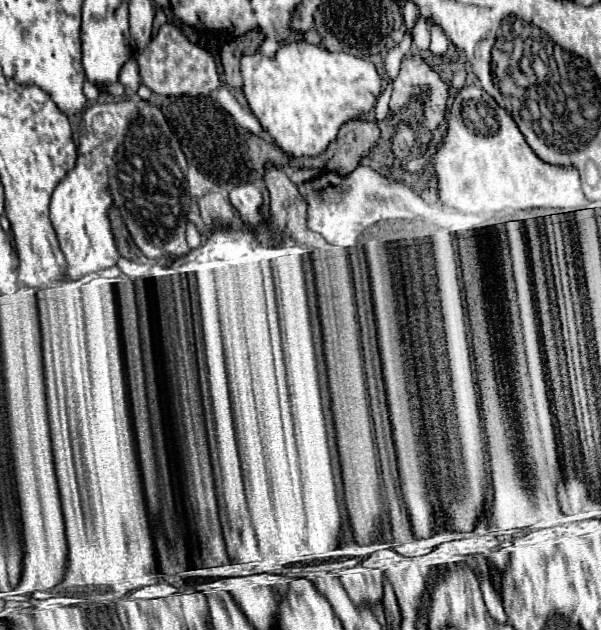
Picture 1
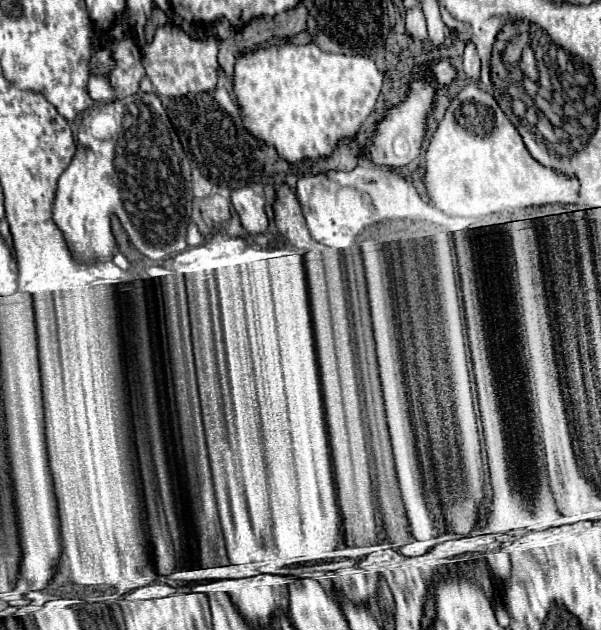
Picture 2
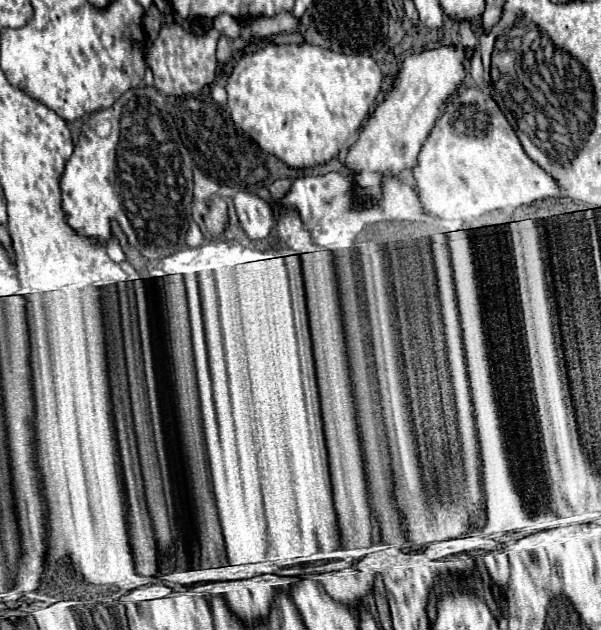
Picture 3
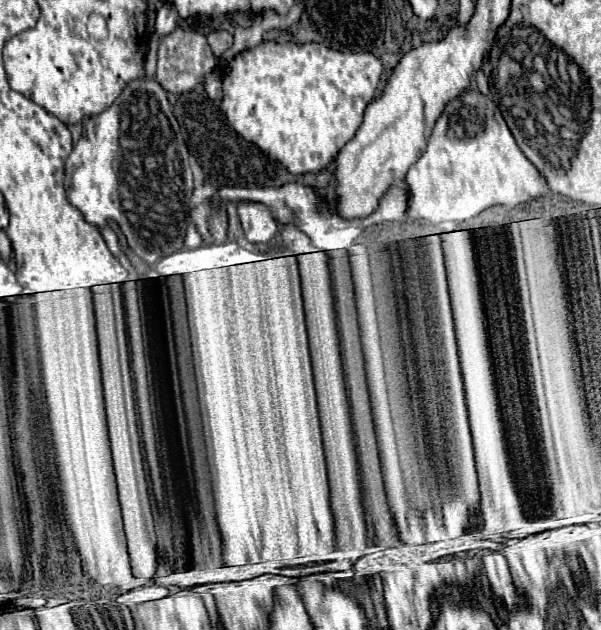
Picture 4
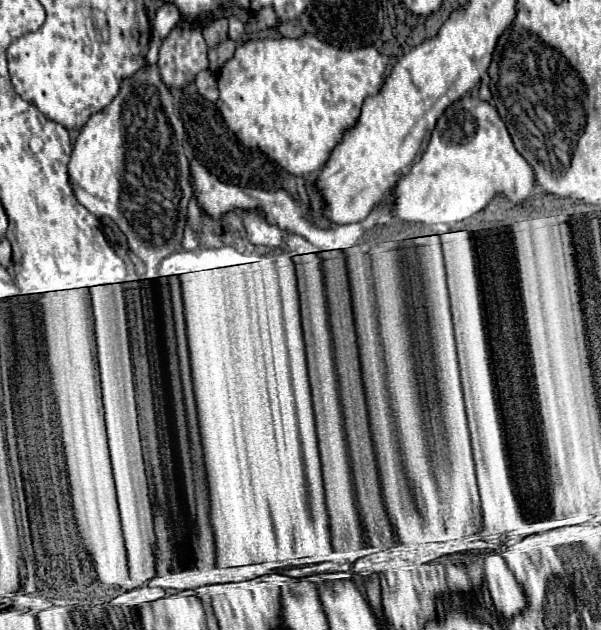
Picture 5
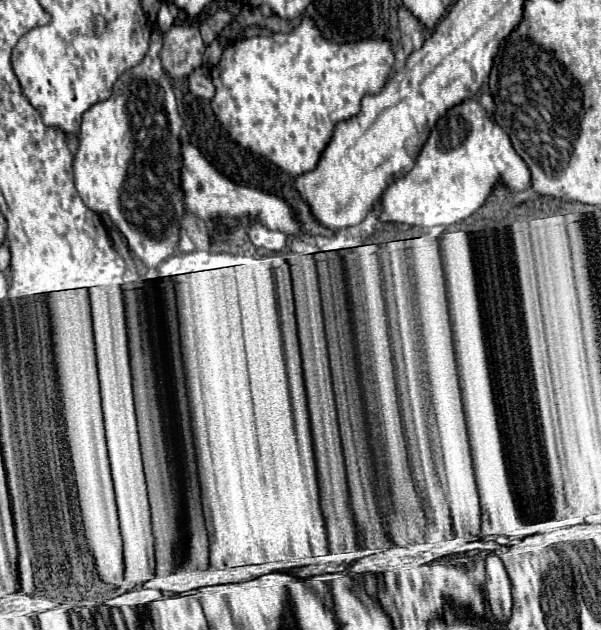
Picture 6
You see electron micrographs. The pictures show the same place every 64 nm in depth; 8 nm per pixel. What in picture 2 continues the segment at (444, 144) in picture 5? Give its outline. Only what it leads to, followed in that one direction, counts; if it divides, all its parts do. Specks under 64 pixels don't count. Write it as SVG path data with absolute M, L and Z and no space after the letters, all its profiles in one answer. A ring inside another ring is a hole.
M468 84L450 102L426 150L426 190L430 200L452 216L486 216L542 204L578 204L578 180L534 160L516 126L496 100Z

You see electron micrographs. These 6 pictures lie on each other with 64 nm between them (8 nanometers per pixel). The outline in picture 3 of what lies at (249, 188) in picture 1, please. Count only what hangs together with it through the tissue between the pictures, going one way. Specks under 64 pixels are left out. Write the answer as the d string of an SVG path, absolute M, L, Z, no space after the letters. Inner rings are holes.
M242 190L234 194L234 206L236 206L238 220L250 240L266 238L270 234L274 226L274 218L266 200L262 200L254 192Z

